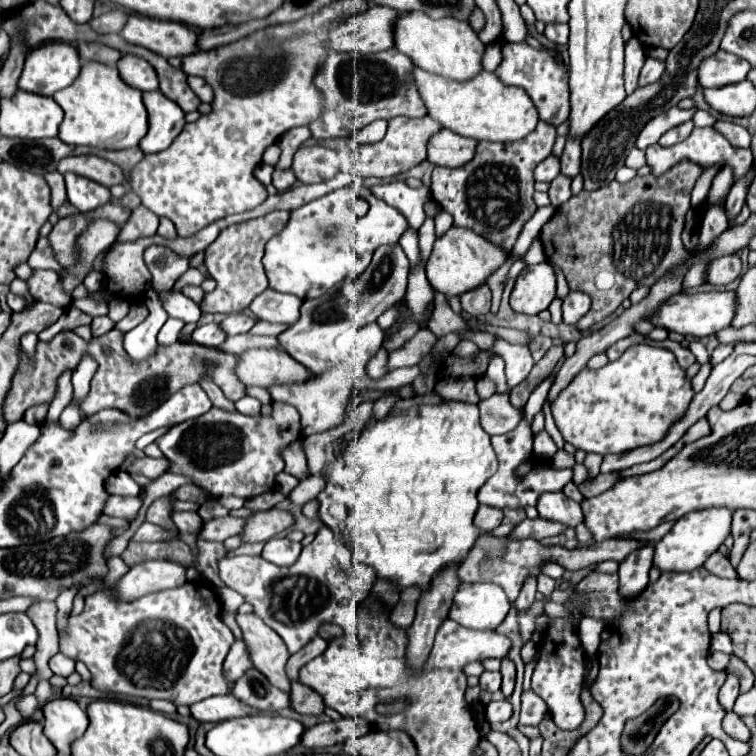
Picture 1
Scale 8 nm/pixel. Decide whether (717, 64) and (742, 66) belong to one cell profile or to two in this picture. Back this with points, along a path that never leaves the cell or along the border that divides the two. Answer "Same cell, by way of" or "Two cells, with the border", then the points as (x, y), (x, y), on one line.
Same cell, by way of (730, 66)

